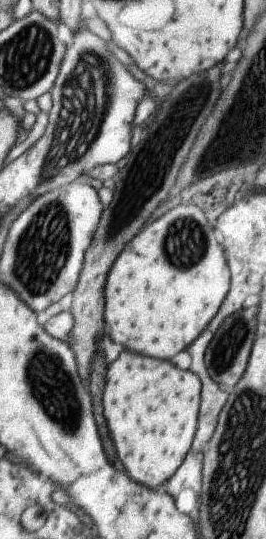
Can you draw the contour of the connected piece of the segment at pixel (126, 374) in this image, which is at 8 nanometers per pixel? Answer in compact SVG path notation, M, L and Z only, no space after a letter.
M123 351L111 365L105 389L105 413L109 419L111 435L119 449L119 457L134 480L154 489L180 470L196 438L202 390L203 381L197 372L179 369L169 360Z

